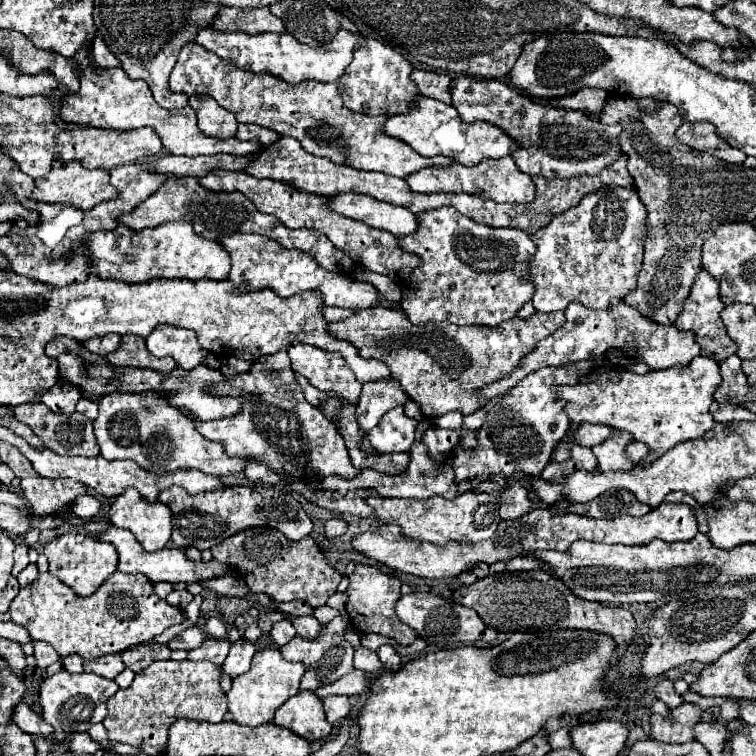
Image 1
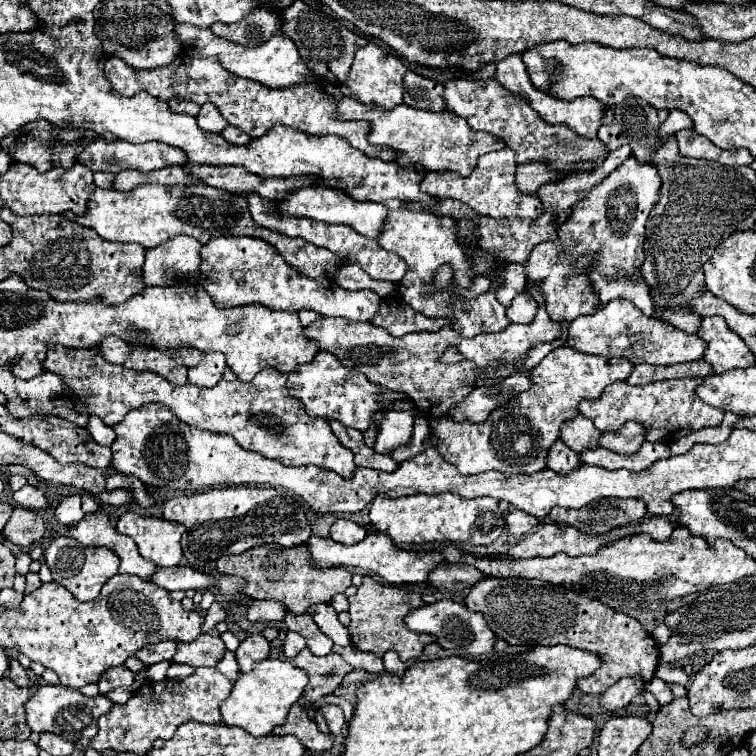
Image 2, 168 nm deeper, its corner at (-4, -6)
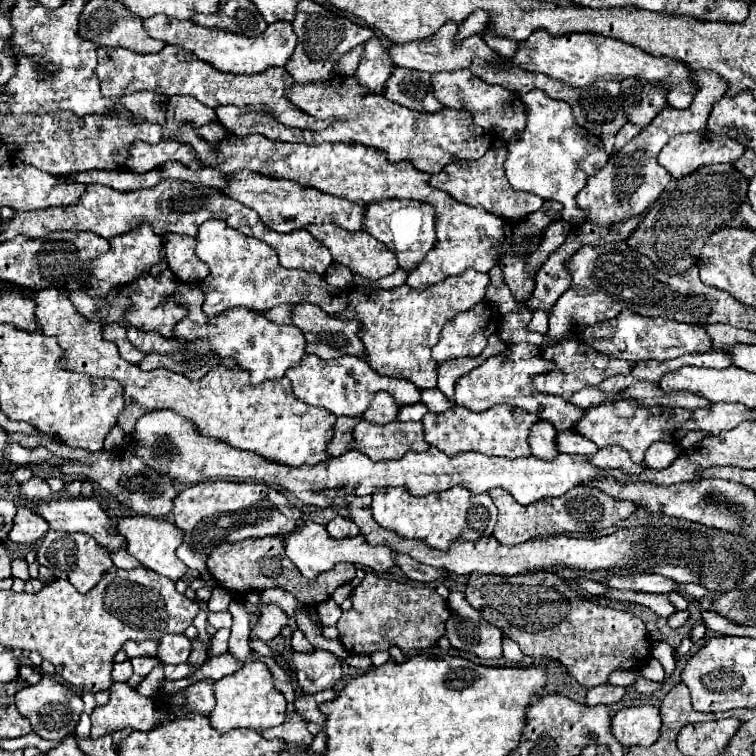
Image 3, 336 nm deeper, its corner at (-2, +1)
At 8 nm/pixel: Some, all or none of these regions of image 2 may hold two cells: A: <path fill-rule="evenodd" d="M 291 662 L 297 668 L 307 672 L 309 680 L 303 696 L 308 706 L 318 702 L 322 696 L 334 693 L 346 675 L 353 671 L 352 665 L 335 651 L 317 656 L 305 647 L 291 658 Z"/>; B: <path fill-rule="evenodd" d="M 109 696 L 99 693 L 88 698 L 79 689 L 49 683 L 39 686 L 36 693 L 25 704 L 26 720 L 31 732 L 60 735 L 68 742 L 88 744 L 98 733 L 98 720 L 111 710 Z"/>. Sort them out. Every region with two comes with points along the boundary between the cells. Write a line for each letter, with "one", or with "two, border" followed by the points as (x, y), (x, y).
A: one
B: one

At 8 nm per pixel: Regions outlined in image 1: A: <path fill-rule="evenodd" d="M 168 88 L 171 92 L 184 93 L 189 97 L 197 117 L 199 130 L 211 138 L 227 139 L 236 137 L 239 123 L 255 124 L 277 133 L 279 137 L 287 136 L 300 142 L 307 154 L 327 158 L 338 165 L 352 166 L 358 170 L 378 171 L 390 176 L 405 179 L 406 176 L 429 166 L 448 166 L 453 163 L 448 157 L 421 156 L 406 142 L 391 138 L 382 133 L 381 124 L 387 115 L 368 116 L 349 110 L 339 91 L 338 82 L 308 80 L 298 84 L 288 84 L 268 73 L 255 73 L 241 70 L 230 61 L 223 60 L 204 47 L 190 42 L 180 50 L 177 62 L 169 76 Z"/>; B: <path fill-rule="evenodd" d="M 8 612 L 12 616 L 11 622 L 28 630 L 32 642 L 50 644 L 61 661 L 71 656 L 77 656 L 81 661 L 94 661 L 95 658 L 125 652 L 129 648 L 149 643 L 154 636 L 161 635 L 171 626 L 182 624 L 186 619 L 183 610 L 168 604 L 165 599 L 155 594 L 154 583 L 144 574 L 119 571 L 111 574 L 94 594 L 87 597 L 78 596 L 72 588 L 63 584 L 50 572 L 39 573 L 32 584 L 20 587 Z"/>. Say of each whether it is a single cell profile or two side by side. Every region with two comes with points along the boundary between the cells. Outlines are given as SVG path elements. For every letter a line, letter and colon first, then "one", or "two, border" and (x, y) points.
A: two, border (188, 96), (196, 93), (211, 96), (220, 105), (229, 109), (239, 122)
B: one

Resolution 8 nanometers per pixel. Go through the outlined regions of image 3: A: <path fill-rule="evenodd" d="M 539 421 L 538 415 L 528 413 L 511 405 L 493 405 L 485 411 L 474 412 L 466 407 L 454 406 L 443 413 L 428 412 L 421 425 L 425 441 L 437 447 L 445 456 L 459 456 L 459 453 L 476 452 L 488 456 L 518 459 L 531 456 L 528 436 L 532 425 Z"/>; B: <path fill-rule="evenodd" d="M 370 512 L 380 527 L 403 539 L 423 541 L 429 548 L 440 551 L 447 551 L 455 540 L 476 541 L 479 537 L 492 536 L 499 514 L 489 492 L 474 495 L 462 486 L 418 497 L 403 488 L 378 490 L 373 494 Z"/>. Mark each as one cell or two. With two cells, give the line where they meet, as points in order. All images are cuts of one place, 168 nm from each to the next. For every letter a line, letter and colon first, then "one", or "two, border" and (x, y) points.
A: one
B: one

